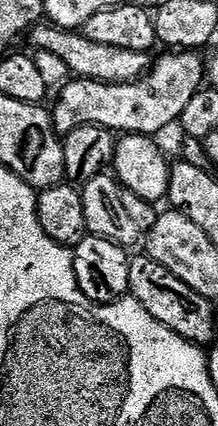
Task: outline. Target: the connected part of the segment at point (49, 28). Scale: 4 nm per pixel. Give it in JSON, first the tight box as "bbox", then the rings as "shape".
{"bbox":[30,23,150,85],"shape":[[[37,23],[30,30],[30,38],[35,48],[56,55],[68,68],[73,78],[85,81],[104,81],[107,85],[121,85],[127,81],[139,81],[150,68],[148,53],[130,51],[122,47],[109,47],[107,43],[94,43],[94,39],[84,36],[83,32],[71,33],[71,28],[56,23]]]}

